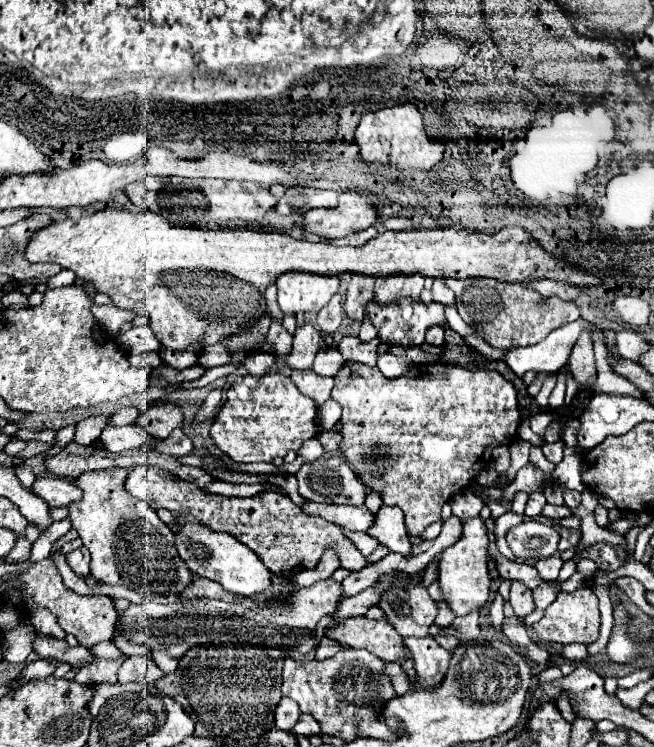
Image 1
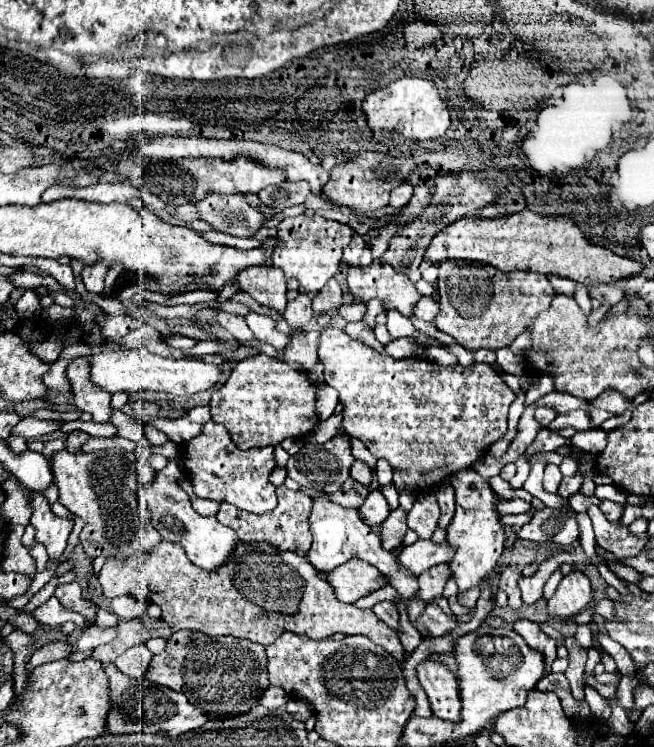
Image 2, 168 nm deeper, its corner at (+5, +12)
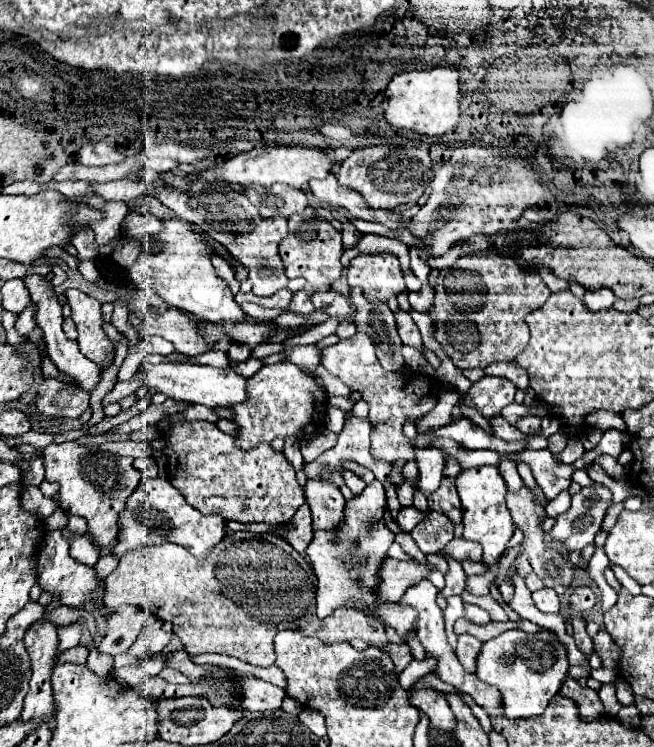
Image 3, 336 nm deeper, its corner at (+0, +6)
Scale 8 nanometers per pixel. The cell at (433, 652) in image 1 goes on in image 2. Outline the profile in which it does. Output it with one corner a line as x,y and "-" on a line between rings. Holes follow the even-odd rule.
426,658
418,666
418,680
428,694
432,712
448,722
460,720
460,692
454,674
444,664
434,664
434,660

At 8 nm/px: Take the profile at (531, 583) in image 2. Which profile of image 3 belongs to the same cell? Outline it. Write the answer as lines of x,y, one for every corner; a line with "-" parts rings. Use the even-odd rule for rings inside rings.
549,588
533,592
533,602
541,612
559,612
559,598

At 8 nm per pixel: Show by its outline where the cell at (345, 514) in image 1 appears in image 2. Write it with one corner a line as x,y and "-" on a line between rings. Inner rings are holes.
376,488
368,494
368,498
362,504
362,514
364,514
364,522
374,526
374,524
382,524
388,516
390,516
390,506
388,500
384,498
384,494

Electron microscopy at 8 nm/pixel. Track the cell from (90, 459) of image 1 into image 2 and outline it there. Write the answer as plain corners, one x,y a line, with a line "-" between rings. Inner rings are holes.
72,432
72,434
68,434
68,438
66,438
68,450
70,450
70,452
80,452
80,446
82,446
88,438
90,438
90,436
88,436
86,432

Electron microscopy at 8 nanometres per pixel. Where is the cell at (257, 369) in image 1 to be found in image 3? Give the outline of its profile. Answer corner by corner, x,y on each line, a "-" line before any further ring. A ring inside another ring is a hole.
181,218
163,220
163,224
163,230
155,238
165,242
165,248
161,252
149,252
143,248
137,262
127,268
129,278
139,288
159,294
171,308
191,312
205,322
243,322
247,318
245,312
233,300
227,282
215,274
215,268
209,262
209,254
213,252
211,246

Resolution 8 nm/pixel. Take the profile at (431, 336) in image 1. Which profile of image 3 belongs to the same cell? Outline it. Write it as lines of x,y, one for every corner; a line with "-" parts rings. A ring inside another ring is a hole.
423,284
423,288
419,292
411,292
409,294
409,302
411,302
411,308
421,312
421,314
431,314
431,304
433,304
433,298
435,298
435,292
433,288
427,284

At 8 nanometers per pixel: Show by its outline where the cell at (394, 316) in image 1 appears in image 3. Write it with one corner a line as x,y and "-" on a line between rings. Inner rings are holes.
359,254
347,270
349,286
363,288
369,302
387,302
407,290
399,260
393,254

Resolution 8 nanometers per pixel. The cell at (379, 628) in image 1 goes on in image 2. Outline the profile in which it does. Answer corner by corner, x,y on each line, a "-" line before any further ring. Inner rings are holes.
236,540
234,552
226,564
218,570
202,570
192,564
178,542
158,542
148,552
138,552
130,558
118,560
112,558
104,564
98,574
98,582
106,598
116,596
134,596
138,602
158,604
162,608
162,620
172,630
188,630
192,634
202,632
206,636
234,636
234,638
248,638
262,646
270,646
280,634
286,630
292,634
306,634
310,640
324,640
336,632
342,634
362,634
370,638
374,644
382,646
388,654
392,654
398,662
404,660
406,652
400,644
398,632
388,628
372,610
360,610
354,604
344,604
336,598
334,588
328,580
302,556
280,550
270,542
240,542

